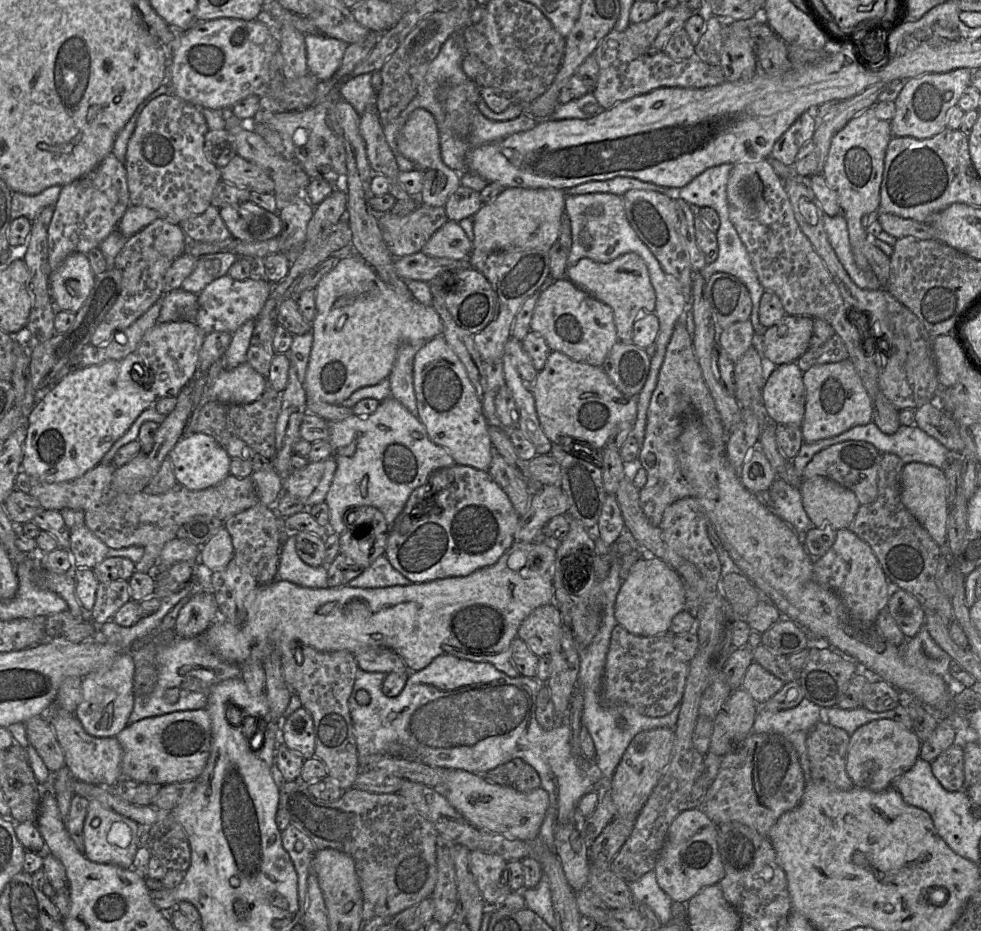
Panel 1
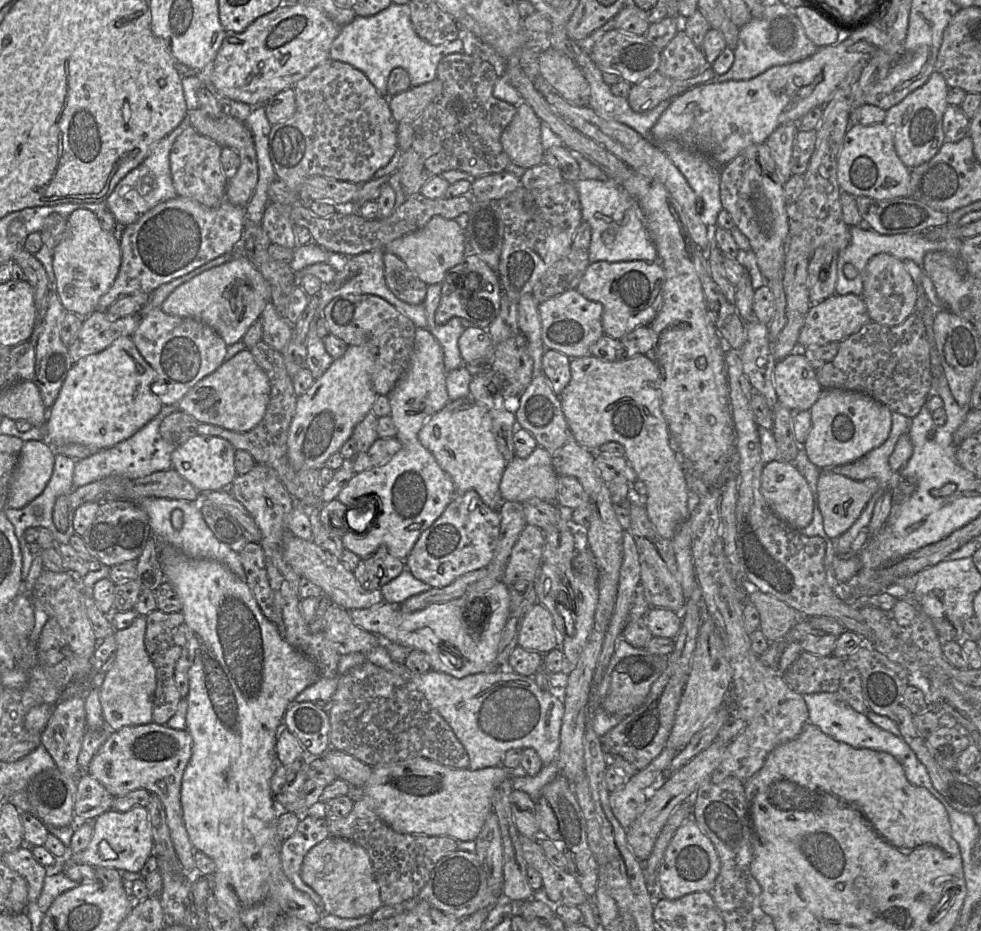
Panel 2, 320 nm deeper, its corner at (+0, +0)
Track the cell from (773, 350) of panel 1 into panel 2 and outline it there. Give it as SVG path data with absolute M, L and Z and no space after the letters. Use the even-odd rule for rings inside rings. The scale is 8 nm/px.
M833 294L822 302L810 306L798 337L798 344L807 348L809 346L825 345L834 341L841 342L858 332L870 321L866 304L861 296Z

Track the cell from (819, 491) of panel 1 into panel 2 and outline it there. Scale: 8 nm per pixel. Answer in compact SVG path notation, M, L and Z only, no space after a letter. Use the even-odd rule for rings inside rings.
M821 470L817 481L818 505L823 516L823 526L826 534L830 538L836 539L847 531L859 518L879 487L879 482L874 478L856 481L831 470Z

